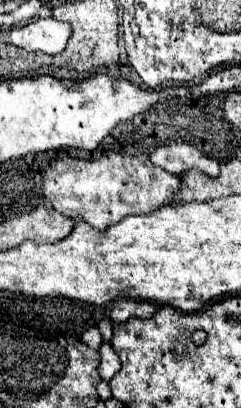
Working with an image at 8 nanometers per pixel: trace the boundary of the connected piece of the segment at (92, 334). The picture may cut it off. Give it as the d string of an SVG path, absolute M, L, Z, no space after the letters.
M94 326L94 328L88 328L88 330L82 334L82 340L84 340L90 348L94 348L94 350L98 350L100 344L102 344L102 336L100 336L100 332L98 332L96 326Z

